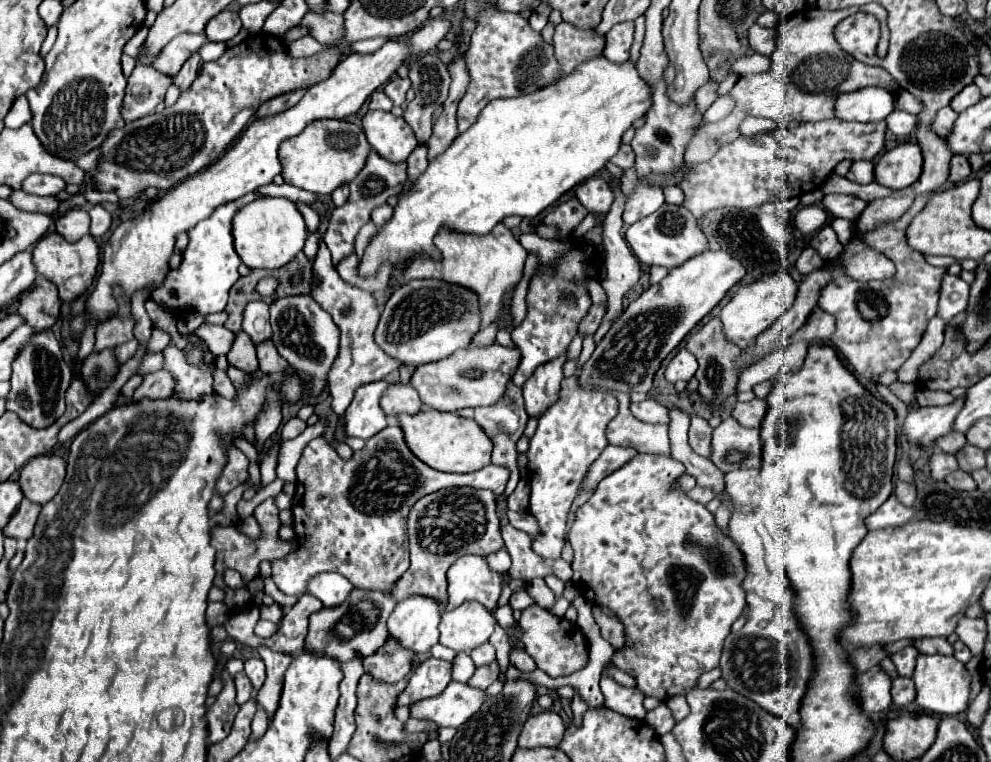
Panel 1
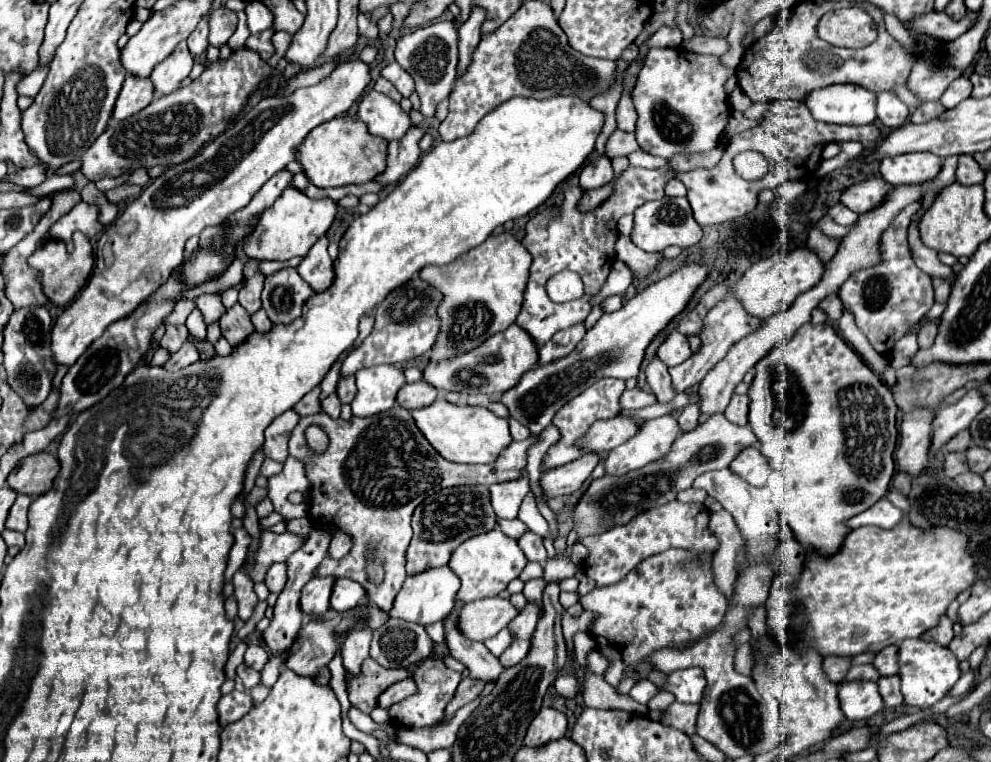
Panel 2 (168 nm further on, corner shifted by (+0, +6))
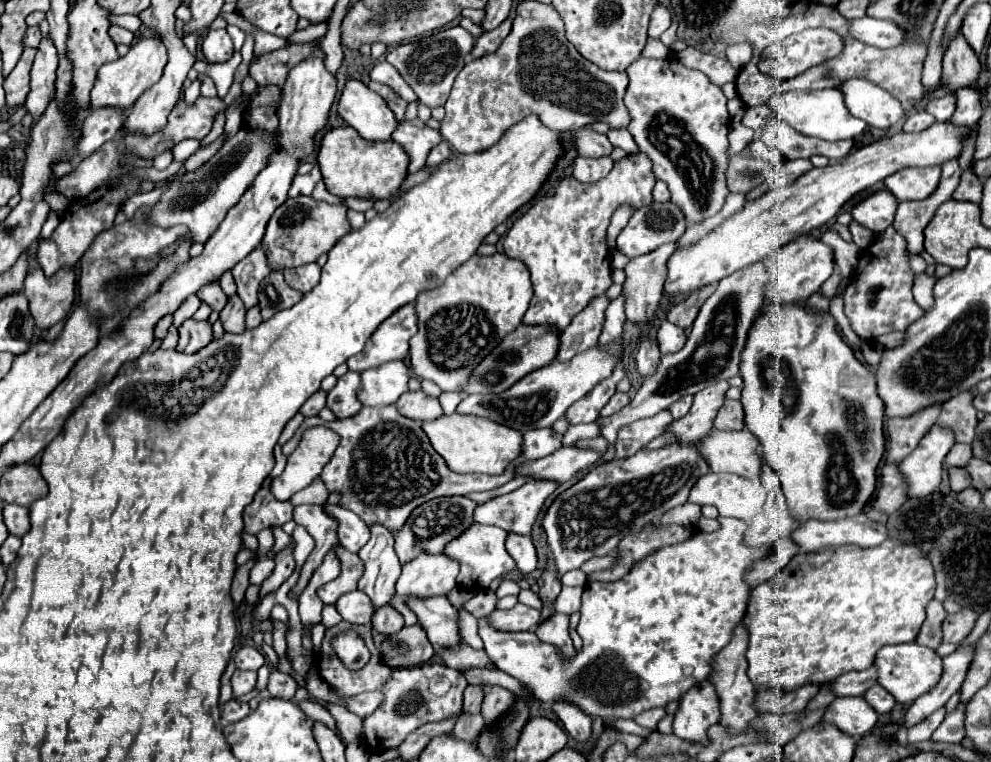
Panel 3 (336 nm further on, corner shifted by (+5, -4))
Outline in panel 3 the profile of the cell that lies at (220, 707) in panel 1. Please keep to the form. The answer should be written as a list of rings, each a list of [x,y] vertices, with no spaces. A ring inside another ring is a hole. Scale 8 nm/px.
[[[231,699],[231,701],[227,701],[227,703],[223,705],[221,717],[223,717],[227,723],[237,723],[237,721],[245,719],[249,713],[251,713],[251,709],[249,709],[247,703],[239,703],[239,701]]]

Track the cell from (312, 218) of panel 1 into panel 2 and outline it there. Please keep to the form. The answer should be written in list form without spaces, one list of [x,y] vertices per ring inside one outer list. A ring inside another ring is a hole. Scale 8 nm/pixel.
[[[322,237],[318,239],[318,243],[310,249],[310,253],[302,259],[302,263],[296,267],[300,277],[314,289],[314,291],[324,291],[334,277],[334,269],[332,269],[332,259],[326,251],[328,247],[328,239]]]

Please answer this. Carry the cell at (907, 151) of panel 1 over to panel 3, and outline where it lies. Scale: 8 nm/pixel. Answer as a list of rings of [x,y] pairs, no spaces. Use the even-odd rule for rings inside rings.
[[[901,169],[893,173],[893,177],[885,179],[885,187],[899,199],[899,201],[913,201],[925,199],[933,193],[939,183],[941,169]]]

